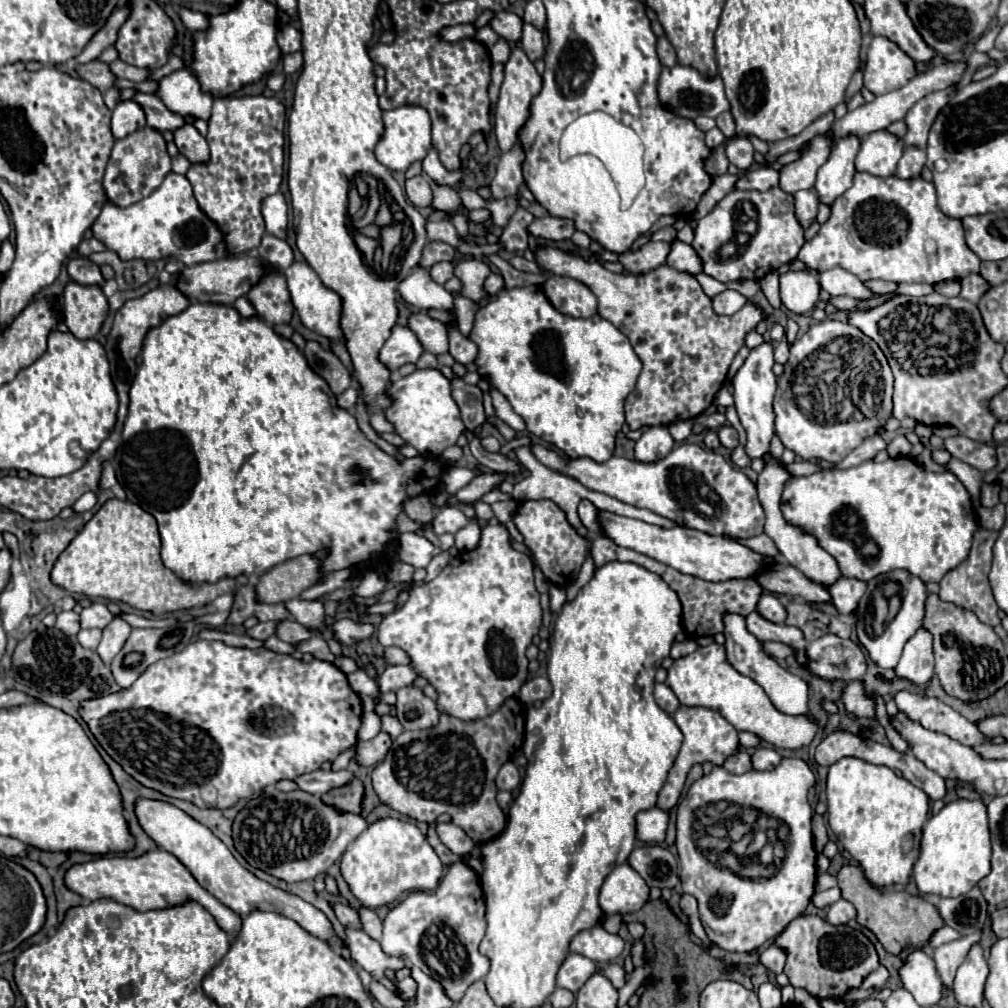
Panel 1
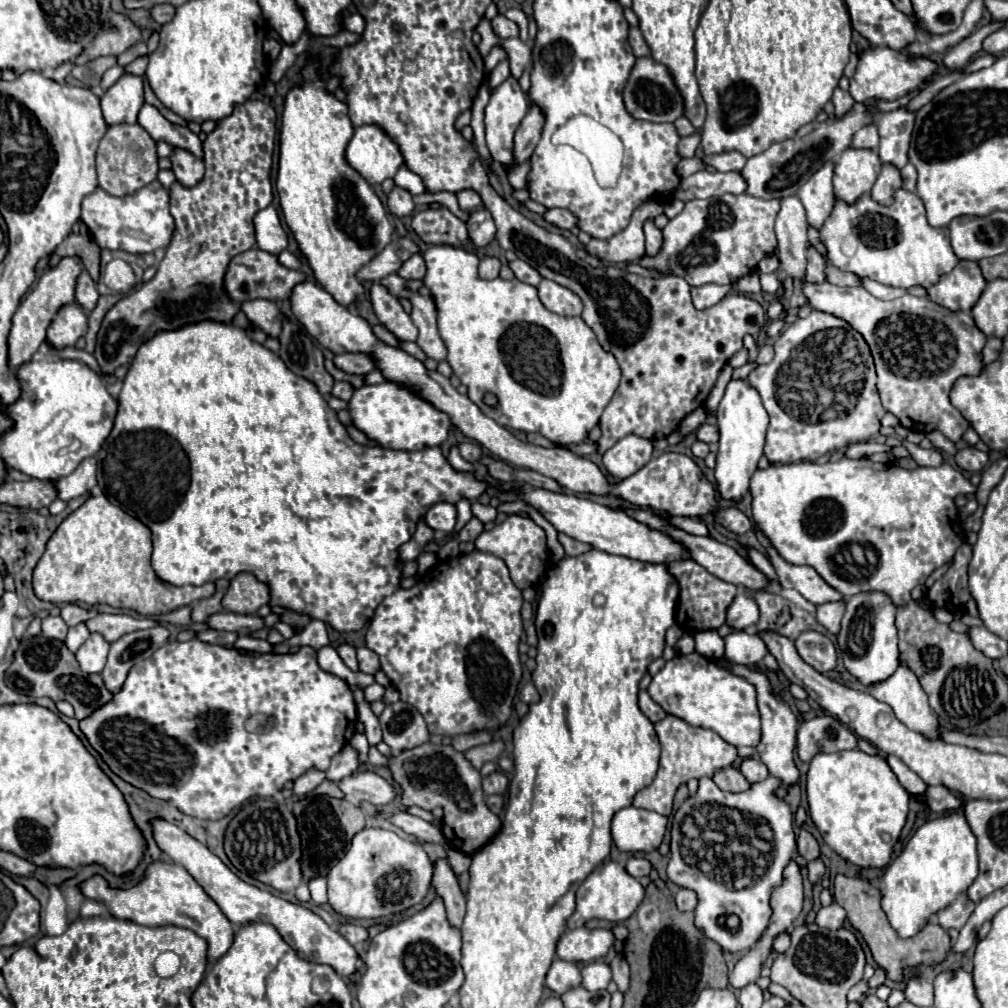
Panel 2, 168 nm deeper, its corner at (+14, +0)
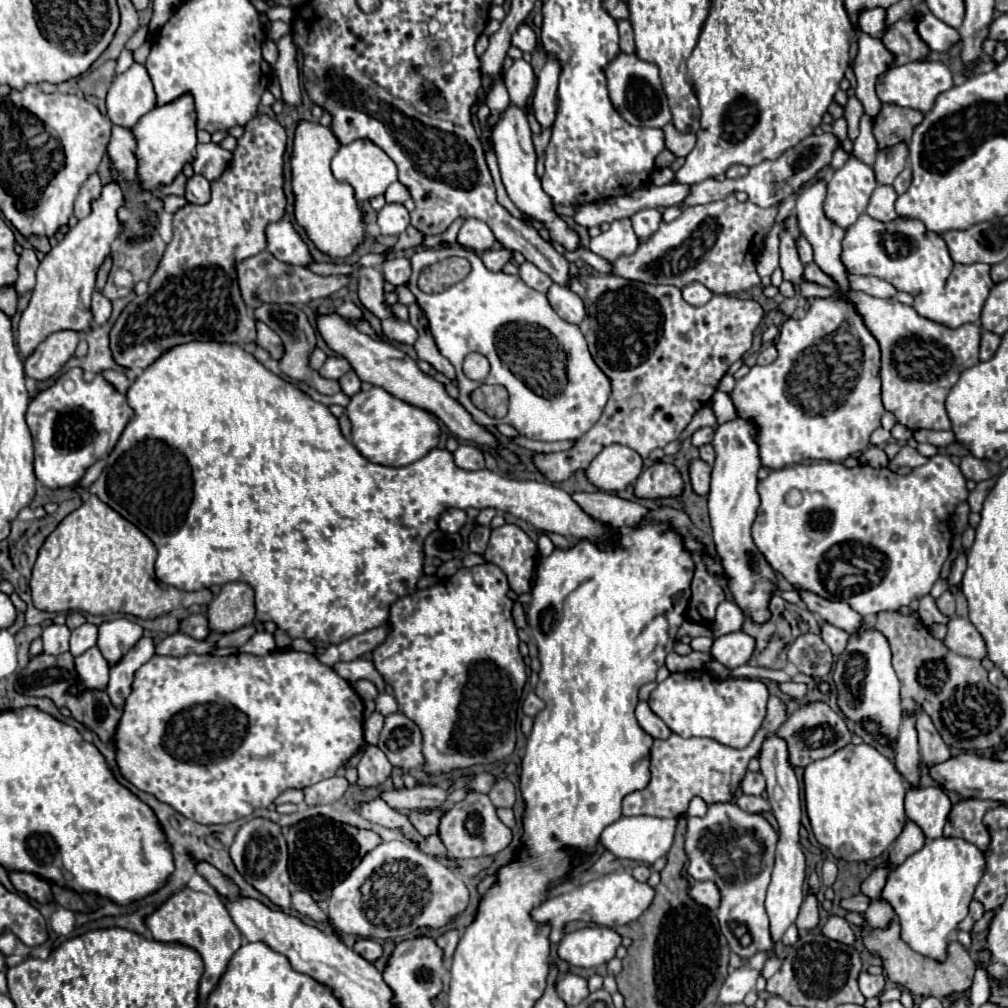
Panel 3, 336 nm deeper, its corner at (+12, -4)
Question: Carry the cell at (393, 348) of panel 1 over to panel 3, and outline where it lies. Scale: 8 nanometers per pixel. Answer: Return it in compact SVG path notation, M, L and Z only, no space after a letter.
M330 356L328 360L326 360L326 364L318 370L324 378L334 378L334 380L338 380L342 374L346 374L346 372L350 372L352 370L352 366L350 366L350 362L346 360L346 358L338 358L338 356Z

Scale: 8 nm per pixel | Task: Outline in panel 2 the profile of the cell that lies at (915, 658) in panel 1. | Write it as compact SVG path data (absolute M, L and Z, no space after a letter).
M898 666L898 670L894 672L894 676L890 676L886 682L872 684L870 688L860 686L860 690L868 690L876 700L886 702L886 704L894 710L896 718L898 718L902 724L906 724L910 730L914 730L914 732L922 734L924 738L930 738L930 740L938 740L938 738L940 738L942 728L940 728L940 722L938 722L938 716L932 712L932 708L930 708L930 704L928 704L928 696L926 696L926 692L920 688L920 682L918 682L916 674L914 674L912 670L908 670L906 666Z

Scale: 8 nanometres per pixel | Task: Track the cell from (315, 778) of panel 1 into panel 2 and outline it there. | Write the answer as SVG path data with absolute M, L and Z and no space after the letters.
M370 770L354 772L352 776L340 780L338 788L350 802L370 802L374 806L384 806L396 798L394 786Z

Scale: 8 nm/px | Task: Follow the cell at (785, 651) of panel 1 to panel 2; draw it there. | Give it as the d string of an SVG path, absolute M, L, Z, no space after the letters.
M738 630L732 632L724 638L724 656L734 662L734 664L742 664L742 666L754 666L758 662L762 662L764 654L766 654L766 644L764 640L760 640L758 634L748 632L748 630Z

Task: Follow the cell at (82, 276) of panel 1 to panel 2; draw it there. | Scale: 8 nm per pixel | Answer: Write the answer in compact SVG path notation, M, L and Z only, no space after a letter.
M84 270L78 278L78 286L76 286L76 300L82 308L86 308L88 312L94 310L96 302L98 302L98 290L96 290L96 284L94 280L90 278L90 274Z

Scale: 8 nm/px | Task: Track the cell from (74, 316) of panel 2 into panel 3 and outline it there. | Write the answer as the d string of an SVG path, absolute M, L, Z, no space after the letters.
M60 330L50 334L36 352L26 358L24 370L28 376L36 380L46 380L52 374L56 374L72 356L78 346L80 334L74 330Z

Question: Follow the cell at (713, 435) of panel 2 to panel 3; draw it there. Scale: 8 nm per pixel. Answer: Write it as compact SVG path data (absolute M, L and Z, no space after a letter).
M700 428L692 434L692 446L700 448L704 444L710 444L712 438L714 438L714 428Z

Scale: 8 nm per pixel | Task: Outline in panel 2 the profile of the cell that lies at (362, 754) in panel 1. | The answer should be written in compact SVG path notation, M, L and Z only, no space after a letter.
M348 744L348 746L344 746L344 748L332 758L330 768L326 770L326 780L338 784L342 778L354 774L356 770L358 770L358 754L356 754L356 750Z

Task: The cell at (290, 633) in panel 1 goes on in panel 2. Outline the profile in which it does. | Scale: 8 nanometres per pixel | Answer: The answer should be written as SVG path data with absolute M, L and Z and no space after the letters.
M218 612L208 616L206 620L208 628L214 630L226 630L226 632L236 632L238 636L256 632L264 626L264 620L258 616L248 616L248 614L234 614L234 612Z

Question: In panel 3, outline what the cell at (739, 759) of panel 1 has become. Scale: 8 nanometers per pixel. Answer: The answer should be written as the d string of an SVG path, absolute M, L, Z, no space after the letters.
M750 794L736 796L736 804L746 812L768 812L770 810L770 804L764 798L750 796Z

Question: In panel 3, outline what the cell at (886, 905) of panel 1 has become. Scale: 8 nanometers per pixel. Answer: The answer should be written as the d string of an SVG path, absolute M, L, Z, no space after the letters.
M848 912L846 920L850 924L856 924L862 928L862 940L866 944L866 948L878 956L882 960L882 966L886 970L886 976L898 984L908 988L912 994L918 996L950 996L950 994L958 994L958 992L966 992L972 986L972 976L974 976L974 958L964 950L964 946L960 942L950 942L948 944L948 956L946 960L932 960L926 956L926 970L924 970L924 956L914 952L906 942L900 940L900 928L898 928L898 920L892 920L888 924L888 928L870 928L866 924L864 914L858 912Z

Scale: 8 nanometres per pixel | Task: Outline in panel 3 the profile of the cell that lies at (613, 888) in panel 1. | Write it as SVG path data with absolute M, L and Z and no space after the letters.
M610 872L606 876L600 876L596 880L590 880L586 884L576 886L570 892L564 894L554 894L550 900L546 900L542 906L538 906L532 916L536 922L550 922L552 932L550 932L550 942L558 944L564 936L564 926L574 920L582 922L592 922L598 926L608 926L616 928L622 924L628 924L636 920L652 902L654 890L648 884L642 884L634 880L628 872Z

